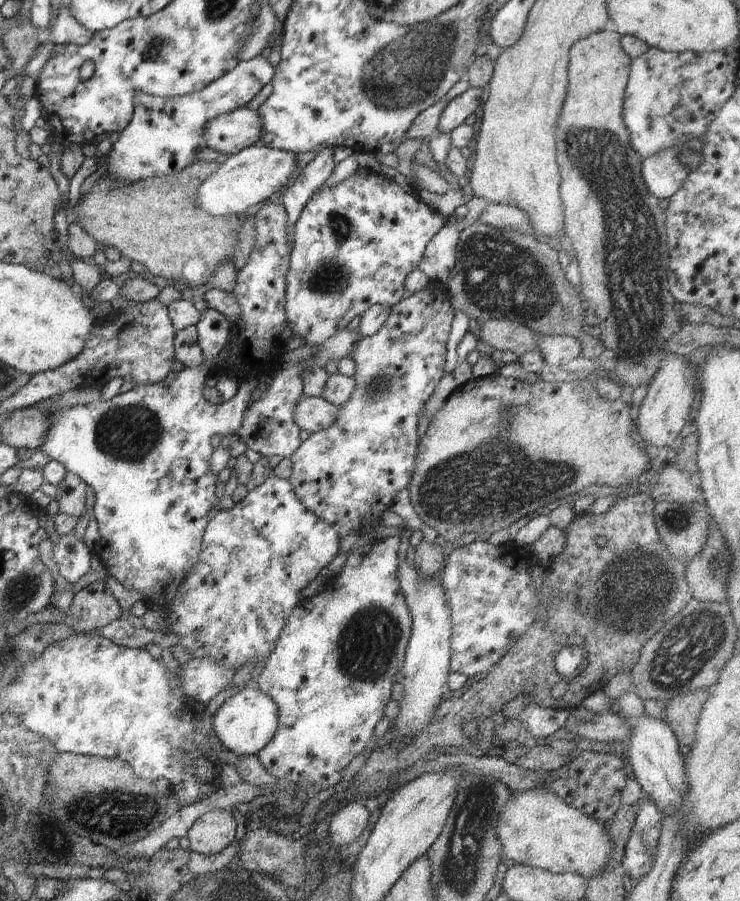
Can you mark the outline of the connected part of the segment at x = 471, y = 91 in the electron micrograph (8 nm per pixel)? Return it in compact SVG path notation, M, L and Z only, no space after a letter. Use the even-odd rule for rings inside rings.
M469 87L449 102L440 119L439 129L442 132L450 133L463 125L468 116L476 113L478 106L483 104L484 98L485 89Z

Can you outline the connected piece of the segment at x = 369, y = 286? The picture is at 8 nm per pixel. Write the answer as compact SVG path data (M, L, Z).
M359 168L335 187L316 192L300 213L293 232L285 276L288 333L300 336L306 345L316 348L346 329L356 316L362 316L370 307L386 305L392 308L408 295L404 279L417 268L425 246L444 225L443 216L420 200L418 194L408 194L389 176L368 169Z

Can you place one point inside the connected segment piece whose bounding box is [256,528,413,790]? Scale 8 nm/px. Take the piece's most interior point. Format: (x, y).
(331, 673)

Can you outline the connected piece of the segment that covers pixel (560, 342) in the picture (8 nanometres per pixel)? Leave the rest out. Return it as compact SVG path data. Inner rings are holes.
M538 335L539 350L545 362L552 368L568 364L582 356L582 344L566 335Z

